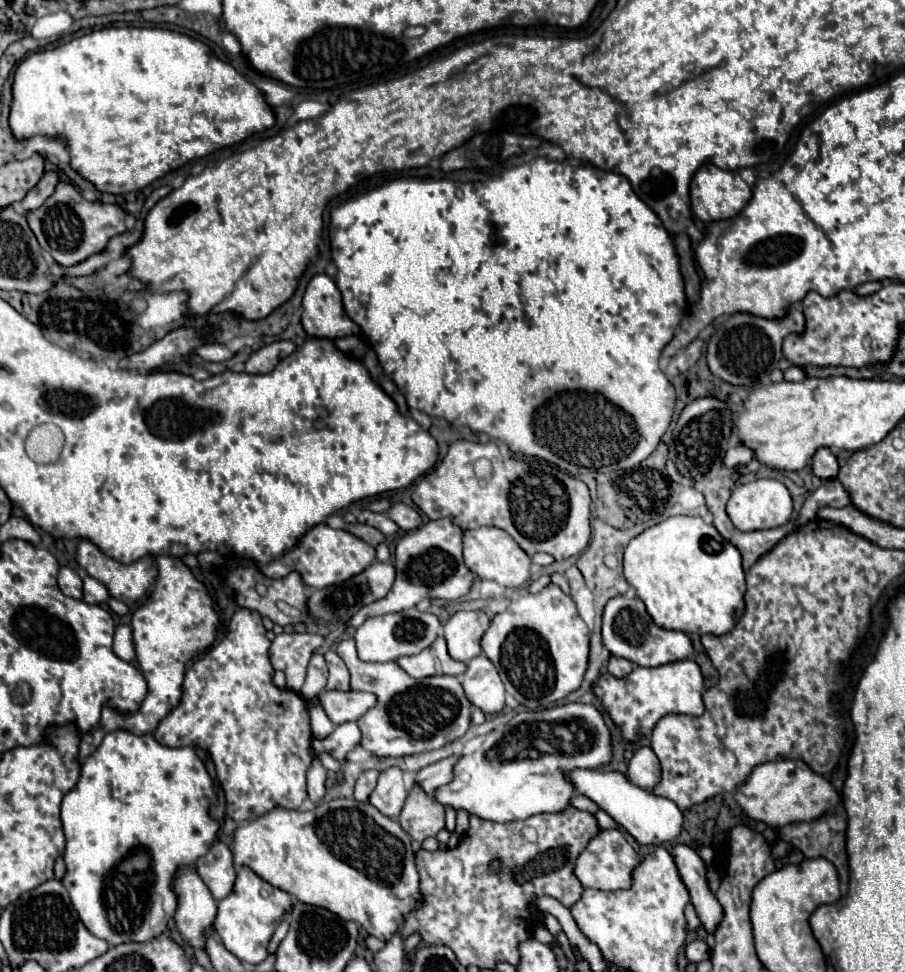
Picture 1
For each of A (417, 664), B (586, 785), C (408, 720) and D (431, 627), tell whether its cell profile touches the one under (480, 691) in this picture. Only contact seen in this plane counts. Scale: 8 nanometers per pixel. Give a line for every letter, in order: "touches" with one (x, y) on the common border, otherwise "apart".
A: touches (464, 671)
B: apart
C: touches (464, 691)
D: apart

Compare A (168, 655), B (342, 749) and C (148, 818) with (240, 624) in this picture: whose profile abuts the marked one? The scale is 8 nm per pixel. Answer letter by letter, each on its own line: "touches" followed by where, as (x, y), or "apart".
A: touches (182, 684)
B: touches (310, 746)
C: touches (168, 745)

